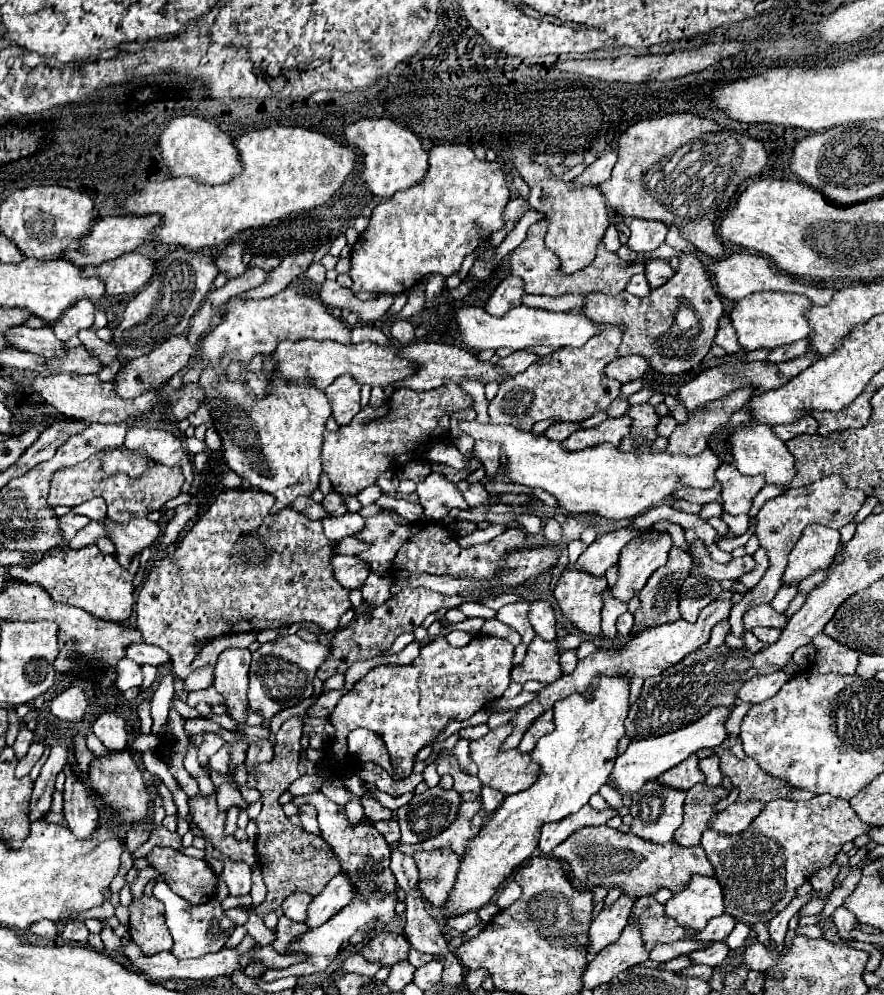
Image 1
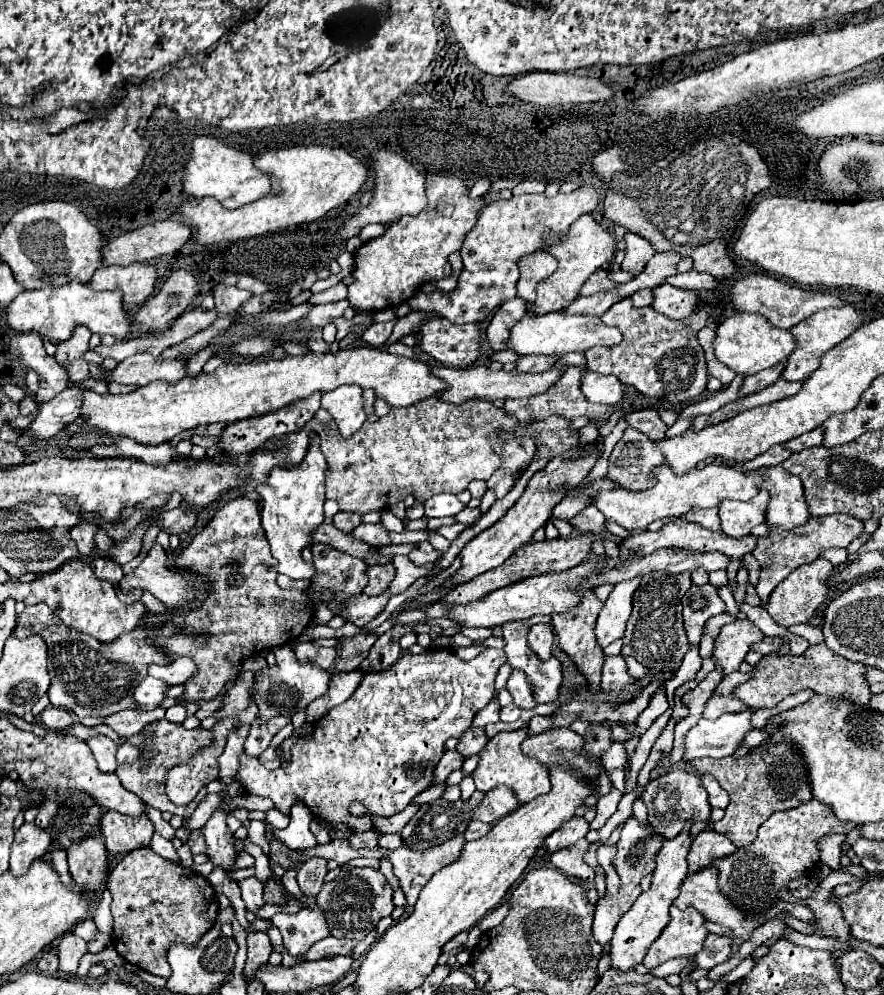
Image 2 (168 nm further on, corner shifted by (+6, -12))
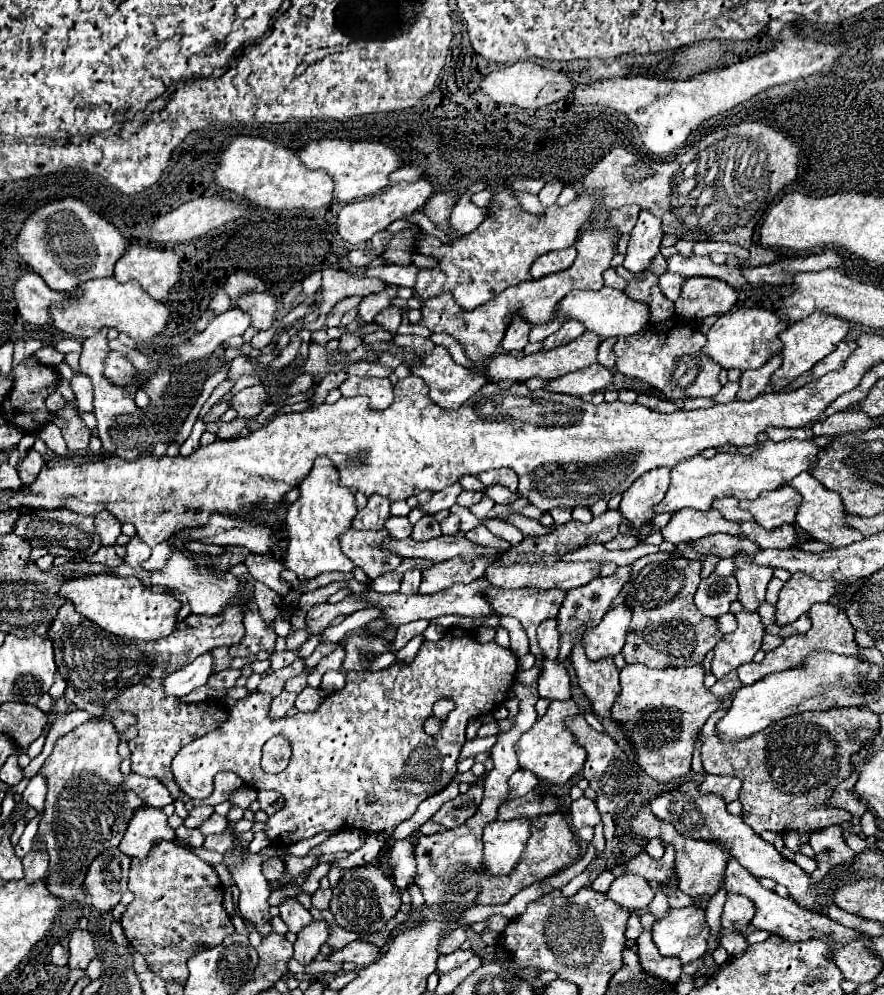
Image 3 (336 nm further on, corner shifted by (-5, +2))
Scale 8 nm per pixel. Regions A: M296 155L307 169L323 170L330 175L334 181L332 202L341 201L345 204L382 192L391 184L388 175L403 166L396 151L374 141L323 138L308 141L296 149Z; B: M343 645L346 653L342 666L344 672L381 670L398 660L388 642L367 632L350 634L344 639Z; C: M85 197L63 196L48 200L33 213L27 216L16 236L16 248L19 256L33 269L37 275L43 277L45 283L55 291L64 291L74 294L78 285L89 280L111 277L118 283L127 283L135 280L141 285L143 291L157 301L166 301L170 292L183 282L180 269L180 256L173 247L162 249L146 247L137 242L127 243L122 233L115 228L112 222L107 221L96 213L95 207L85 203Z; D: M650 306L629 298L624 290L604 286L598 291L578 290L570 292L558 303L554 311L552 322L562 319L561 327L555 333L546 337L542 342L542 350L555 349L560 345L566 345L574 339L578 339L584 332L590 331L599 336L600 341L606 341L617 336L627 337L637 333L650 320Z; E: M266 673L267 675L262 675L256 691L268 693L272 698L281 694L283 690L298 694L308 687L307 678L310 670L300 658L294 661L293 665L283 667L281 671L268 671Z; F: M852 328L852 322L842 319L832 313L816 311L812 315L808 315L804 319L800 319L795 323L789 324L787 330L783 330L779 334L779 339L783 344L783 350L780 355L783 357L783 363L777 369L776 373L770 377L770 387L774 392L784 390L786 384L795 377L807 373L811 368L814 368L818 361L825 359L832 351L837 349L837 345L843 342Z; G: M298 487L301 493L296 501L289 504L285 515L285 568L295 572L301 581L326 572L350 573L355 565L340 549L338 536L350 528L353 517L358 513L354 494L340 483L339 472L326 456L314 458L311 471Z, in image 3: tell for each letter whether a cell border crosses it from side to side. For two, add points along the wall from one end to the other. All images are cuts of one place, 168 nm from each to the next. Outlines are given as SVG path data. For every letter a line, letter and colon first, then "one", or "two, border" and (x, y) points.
A: one
B: two, border (389, 649), (378, 654), (365, 668)
C: two, border (128, 245), (114, 263), (112, 275)
D: two, border (563, 321), (569, 319), (577, 320), (586, 330)
E: two, border (306, 668), (296, 675), (292, 675), (284, 683), (284, 689)
F: one
G: one

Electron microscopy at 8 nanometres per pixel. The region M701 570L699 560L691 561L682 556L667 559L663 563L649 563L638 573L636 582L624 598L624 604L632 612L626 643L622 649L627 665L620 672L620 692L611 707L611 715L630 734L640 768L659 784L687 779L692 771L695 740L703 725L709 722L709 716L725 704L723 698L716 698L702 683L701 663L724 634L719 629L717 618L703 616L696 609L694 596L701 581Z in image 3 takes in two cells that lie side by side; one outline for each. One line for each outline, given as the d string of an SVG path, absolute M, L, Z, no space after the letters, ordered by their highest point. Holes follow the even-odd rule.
M685 557L667 559L663 563L649 563L641 569L636 582L625 595L624 604L631 609L631 624L628 626L622 655L627 664L644 663L649 668L687 667L700 665L705 655L721 641L724 634L719 629L717 618L706 617L696 609L694 596L701 581L702 564Z
M644 663L627 664L620 672L620 692L611 707L612 719L630 734L636 760L644 773L653 777L659 784L669 781L687 779L692 771L694 743L702 731L703 725L709 722L709 716L725 704L723 698L716 698L710 689L702 683L702 665L679 668L649 668Z

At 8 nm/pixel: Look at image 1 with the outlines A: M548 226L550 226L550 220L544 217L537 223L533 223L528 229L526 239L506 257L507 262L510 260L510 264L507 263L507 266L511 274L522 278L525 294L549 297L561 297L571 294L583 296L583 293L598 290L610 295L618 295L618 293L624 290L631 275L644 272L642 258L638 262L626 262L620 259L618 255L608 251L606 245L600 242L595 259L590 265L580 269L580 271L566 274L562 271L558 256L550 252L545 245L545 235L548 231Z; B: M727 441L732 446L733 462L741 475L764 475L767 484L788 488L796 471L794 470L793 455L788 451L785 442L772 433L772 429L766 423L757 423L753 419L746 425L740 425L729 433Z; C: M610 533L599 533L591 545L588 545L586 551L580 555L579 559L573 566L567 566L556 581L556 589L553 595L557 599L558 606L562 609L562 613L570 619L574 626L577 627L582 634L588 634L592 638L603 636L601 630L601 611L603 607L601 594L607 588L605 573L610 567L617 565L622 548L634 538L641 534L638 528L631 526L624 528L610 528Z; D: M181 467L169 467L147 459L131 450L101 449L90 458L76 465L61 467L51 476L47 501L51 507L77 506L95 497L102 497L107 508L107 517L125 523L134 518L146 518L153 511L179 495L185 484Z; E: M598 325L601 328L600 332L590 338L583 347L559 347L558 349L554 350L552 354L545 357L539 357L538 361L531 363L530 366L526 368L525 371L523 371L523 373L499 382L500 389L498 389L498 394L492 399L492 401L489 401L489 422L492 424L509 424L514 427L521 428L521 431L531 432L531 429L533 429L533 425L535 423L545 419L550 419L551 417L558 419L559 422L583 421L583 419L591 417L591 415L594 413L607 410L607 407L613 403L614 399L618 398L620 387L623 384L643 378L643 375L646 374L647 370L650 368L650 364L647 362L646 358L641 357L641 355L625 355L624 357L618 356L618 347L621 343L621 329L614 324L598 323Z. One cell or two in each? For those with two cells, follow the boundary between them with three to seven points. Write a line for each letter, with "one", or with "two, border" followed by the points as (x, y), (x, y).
A: one
B: one
C: two, border (572, 566), (597, 576), (604, 576)
D: two, border (108, 450), (101, 466), (109, 474), (120, 472), (137, 476), (146, 470), (149, 459)
E: two, border (618, 356), (604, 368), (604, 372), (622, 384)

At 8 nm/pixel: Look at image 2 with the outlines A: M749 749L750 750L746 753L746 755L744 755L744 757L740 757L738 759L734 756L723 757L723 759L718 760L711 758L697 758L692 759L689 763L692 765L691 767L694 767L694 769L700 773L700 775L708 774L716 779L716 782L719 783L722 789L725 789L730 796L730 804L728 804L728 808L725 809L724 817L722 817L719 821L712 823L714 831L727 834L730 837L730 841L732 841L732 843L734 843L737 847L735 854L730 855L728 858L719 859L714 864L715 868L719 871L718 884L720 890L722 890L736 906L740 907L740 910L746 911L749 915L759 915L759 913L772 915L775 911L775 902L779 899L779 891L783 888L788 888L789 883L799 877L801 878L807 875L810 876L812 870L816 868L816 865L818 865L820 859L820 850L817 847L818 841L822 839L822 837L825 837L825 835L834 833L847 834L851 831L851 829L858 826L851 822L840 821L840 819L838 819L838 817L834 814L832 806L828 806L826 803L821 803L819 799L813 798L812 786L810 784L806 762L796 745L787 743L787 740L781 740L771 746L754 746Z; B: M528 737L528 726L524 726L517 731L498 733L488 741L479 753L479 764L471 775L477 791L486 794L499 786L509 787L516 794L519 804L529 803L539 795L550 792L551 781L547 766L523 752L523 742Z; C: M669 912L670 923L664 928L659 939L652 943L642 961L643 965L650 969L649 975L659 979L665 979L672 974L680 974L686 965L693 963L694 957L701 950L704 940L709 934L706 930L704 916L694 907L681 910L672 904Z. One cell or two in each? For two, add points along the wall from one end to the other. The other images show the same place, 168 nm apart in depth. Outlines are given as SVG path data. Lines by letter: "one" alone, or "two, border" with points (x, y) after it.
A: two, border (812, 798), (787, 810), (774, 812), (757, 829), (754, 840), (745, 846), (737, 848)
B: one
C: two, border (693, 958), (672, 957), (650, 970)

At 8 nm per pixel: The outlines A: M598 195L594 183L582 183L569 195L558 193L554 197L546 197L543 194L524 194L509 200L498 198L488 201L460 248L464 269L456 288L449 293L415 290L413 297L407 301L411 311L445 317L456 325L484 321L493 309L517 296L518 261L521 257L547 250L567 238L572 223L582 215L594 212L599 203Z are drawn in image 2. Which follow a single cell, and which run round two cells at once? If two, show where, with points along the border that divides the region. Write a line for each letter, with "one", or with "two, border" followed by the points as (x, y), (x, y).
A: one

